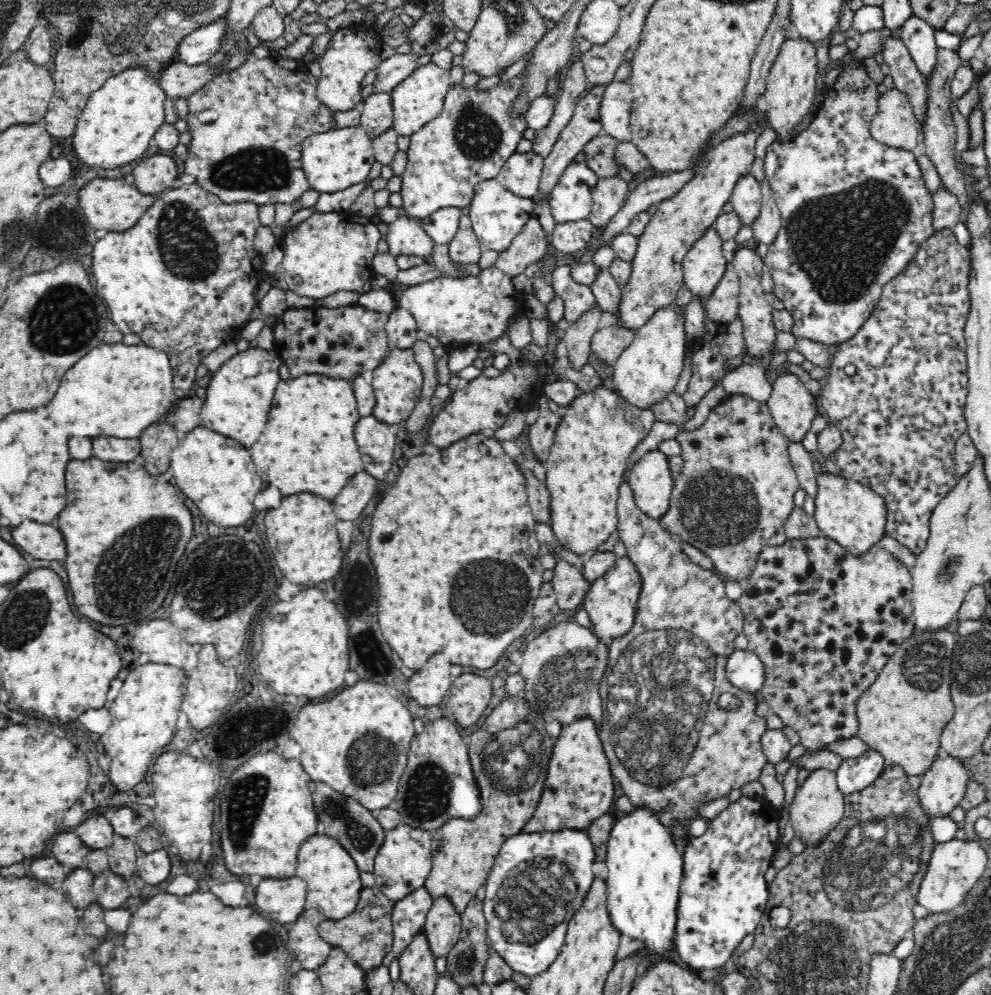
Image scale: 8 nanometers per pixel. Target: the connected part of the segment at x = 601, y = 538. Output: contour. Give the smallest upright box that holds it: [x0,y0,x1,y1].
[546,385,655,556]

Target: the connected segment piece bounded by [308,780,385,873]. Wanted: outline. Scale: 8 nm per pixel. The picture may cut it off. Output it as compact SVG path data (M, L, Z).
M308 781L308 789L314 800L314 810L324 826L324 834L334 838L346 849L360 872L373 872L376 855L385 839L385 829L365 806L355 798L346 796L324 782Z

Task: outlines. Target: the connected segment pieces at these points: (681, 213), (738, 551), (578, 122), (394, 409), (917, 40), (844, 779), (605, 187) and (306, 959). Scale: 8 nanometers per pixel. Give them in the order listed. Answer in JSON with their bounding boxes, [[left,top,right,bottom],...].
[[614,128,759,330],[658,394,800,581],[535,86,604,200],[373,347,423,424],[897,14,939,77],[834,749,884,796],[589,174,630,231],[286,908,333,971]]

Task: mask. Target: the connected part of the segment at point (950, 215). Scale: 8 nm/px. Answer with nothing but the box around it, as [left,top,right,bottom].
[933,186,962,230]

